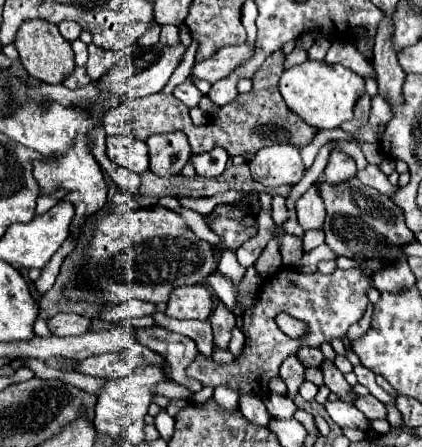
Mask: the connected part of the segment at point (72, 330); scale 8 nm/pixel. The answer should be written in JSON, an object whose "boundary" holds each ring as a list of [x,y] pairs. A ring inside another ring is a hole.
{"boundary":[[[57,314],[47,322],[47,326],[55,336],[77,336],[89,332],[91,320],[79,314]]]}

